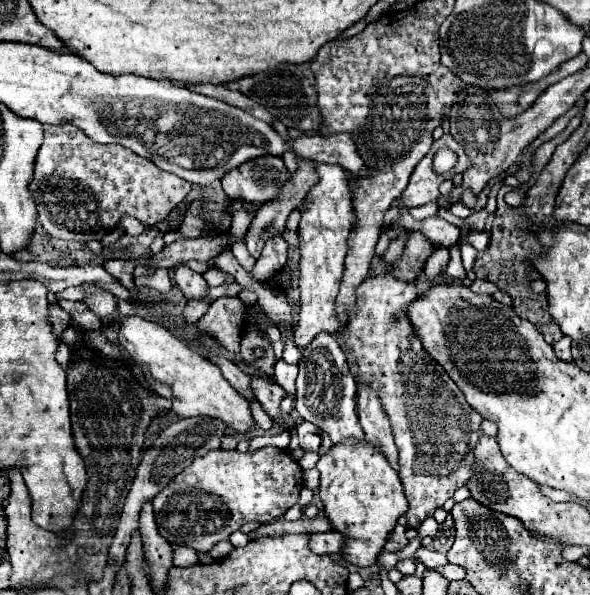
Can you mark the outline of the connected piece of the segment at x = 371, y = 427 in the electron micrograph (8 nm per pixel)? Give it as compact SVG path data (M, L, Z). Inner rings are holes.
M363 384L359 386L357 414L359 414L359 422L363 426L363 432L365 432L365 440L369 444L375 444L375 448L379 448L387 456L387 462L395 470L399 470L399 456L397 456L397 446L393 442L389 418L383 412L383 406L381 406L381 400L377 398L377 394L371 392Z

